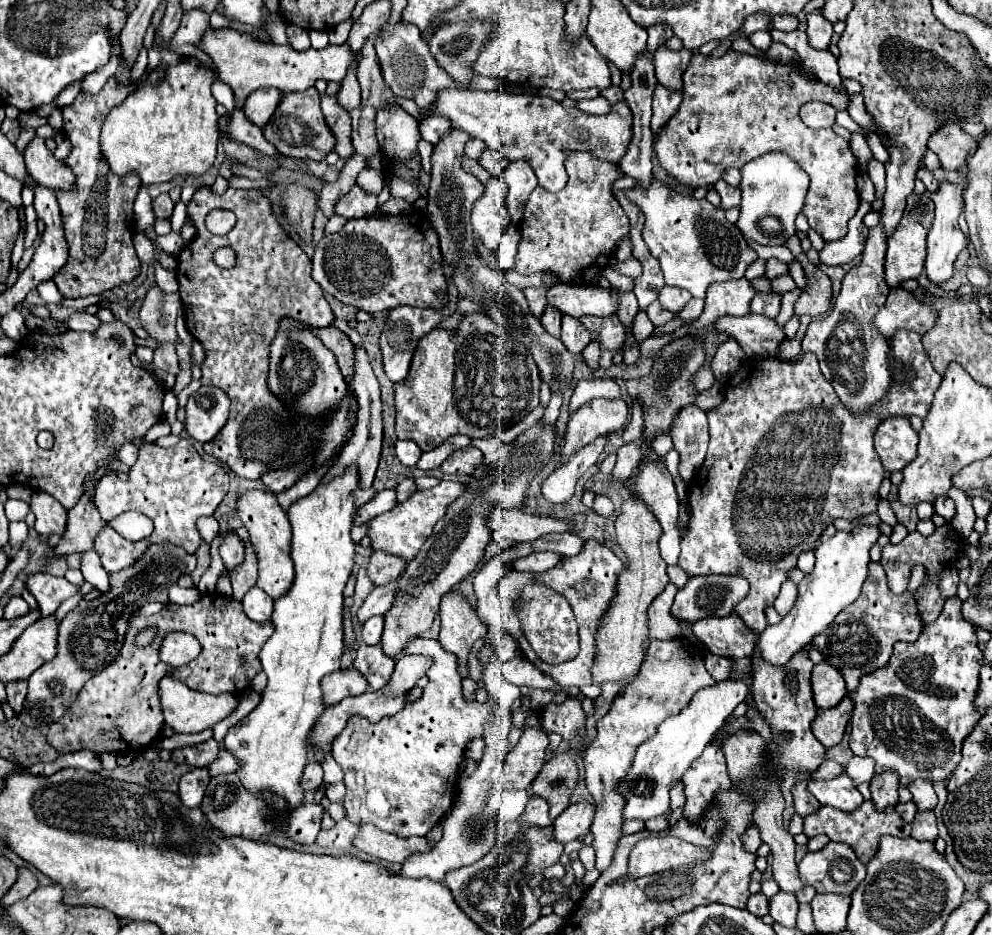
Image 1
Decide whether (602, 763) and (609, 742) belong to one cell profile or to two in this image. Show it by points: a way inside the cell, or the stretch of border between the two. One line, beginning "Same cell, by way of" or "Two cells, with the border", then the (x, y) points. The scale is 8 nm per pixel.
Same cell, by way of (612, 753)

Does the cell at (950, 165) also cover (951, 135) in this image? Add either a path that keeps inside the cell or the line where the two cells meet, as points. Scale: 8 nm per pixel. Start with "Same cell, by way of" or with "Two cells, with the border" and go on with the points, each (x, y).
Same cell, by way of (947, 150)

